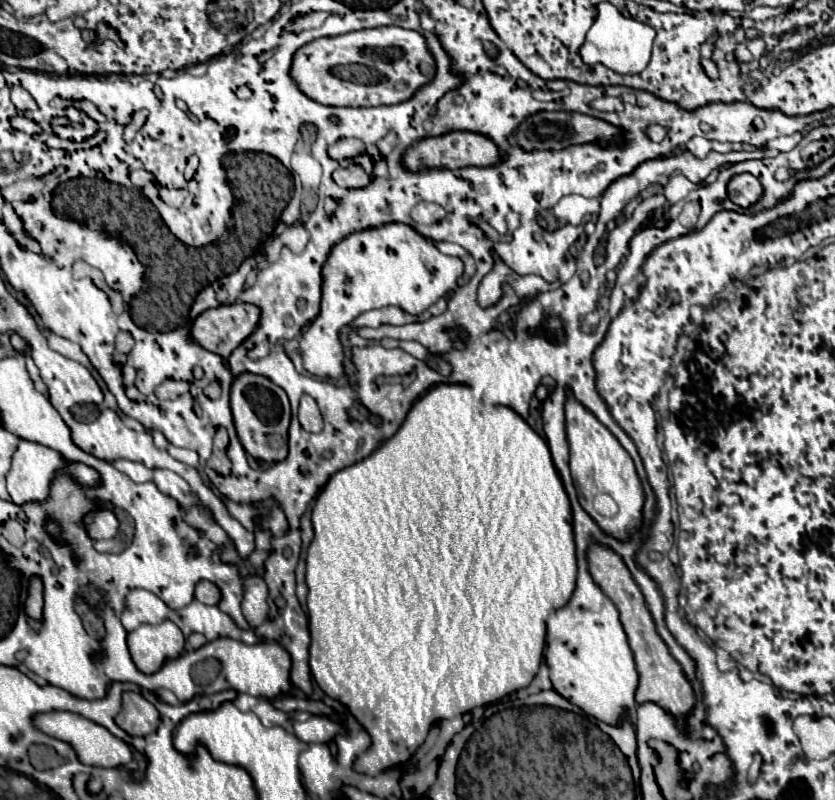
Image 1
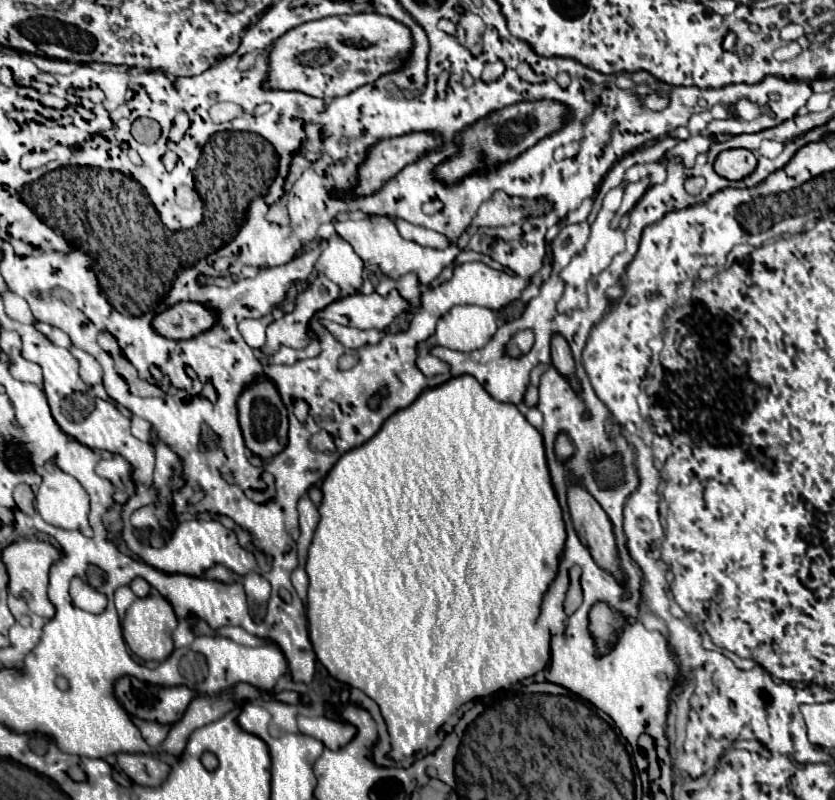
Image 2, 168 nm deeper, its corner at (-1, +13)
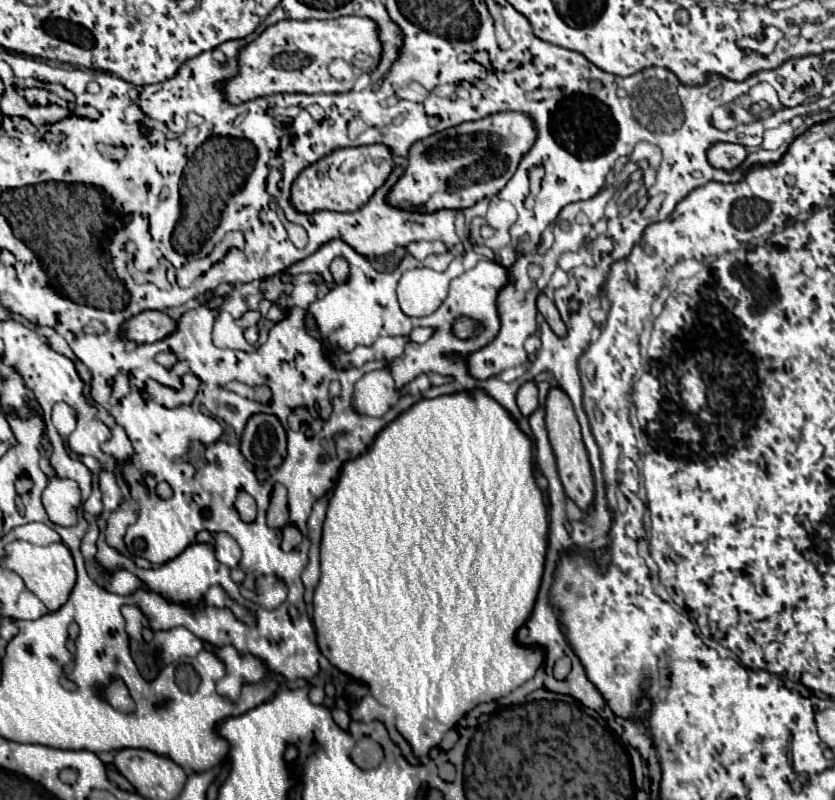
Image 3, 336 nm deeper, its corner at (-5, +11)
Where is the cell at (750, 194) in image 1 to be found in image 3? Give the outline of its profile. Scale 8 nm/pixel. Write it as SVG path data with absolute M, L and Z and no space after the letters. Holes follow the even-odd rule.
M715 143L707 151L707 159L715 169L731 171L737 169L747 159L747 149L739 143Z

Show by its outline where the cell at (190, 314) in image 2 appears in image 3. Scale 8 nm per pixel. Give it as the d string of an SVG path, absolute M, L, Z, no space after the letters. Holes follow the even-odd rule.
M143 311L123 325L123 335L135 343L155 343L163 337L169 337L175 331L175 321L179 321L179 317L171 317L165 311Z

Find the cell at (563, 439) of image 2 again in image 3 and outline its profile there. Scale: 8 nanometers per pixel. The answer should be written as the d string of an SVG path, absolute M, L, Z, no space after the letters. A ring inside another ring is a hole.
M551 389L547 403L545 403L545 421L547 421L547 431L549 431L549 441L557 459L557 471L559 471L559 479L565 487L567 497L581 509L587 513L587 509L591 509L591 501L595 499L595 485L593 485L593 473L591 473L591 463L587 459L587 449L583 445L581 439L581 429L579 429L579 421L575 417L573 405L569 401L569 397L561 391L561 389Z

